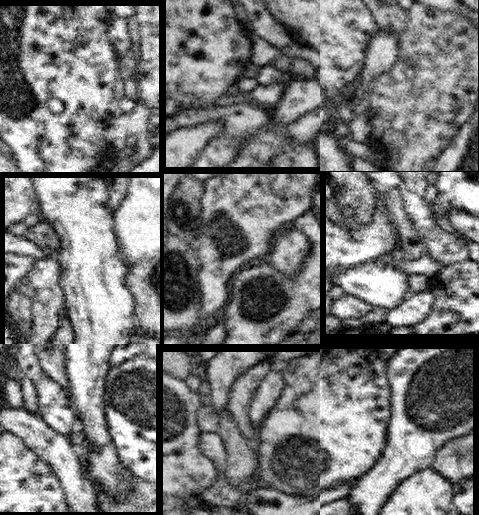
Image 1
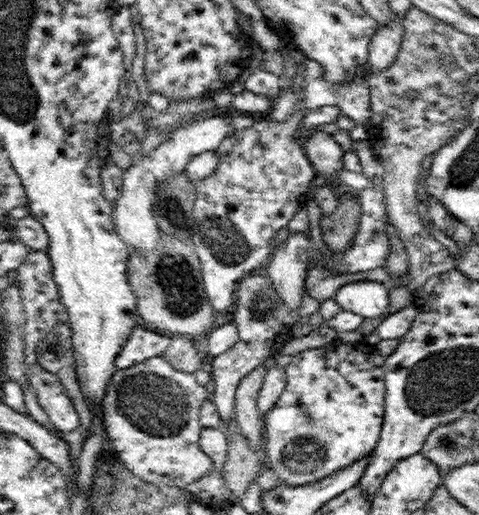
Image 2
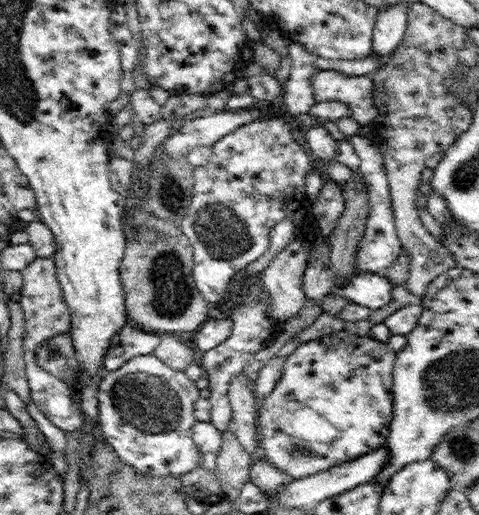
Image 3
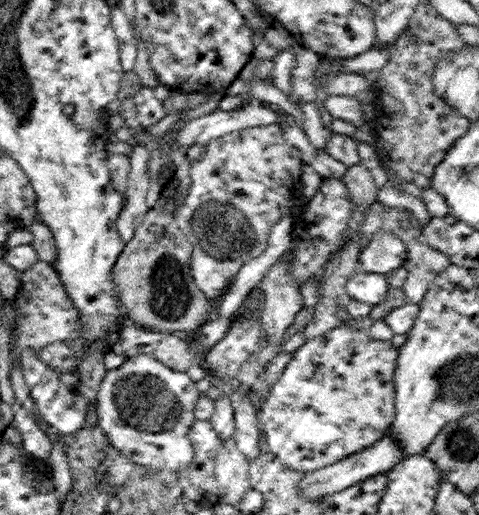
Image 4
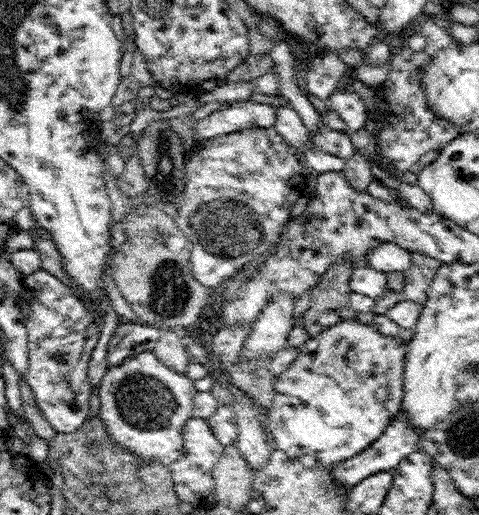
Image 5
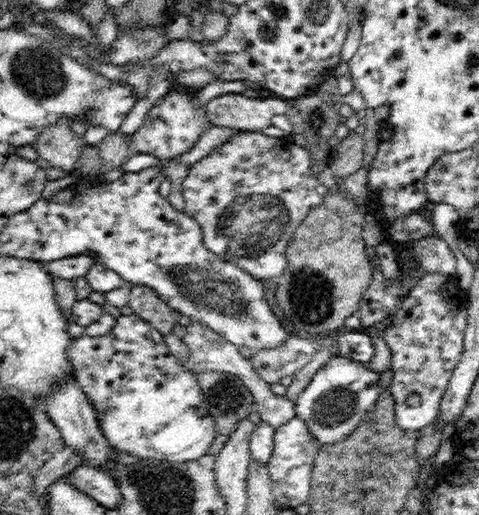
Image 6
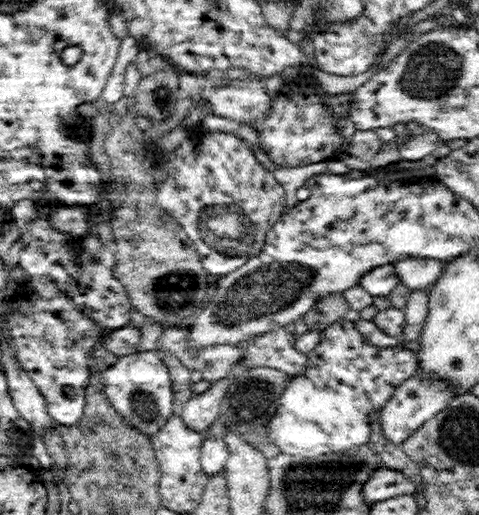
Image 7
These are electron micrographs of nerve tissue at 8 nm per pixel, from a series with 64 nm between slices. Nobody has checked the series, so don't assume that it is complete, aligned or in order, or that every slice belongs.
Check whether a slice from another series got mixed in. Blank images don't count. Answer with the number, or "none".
none

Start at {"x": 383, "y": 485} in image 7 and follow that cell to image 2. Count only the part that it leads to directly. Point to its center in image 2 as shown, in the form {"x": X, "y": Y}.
{"x": 352, "y": 510}

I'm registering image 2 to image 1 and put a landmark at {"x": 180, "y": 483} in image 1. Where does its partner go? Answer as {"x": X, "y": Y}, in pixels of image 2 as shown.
{"x": 179, "y": 479}

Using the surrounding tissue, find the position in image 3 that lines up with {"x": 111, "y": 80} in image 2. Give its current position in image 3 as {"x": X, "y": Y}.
{"x": 109, "y": 79}

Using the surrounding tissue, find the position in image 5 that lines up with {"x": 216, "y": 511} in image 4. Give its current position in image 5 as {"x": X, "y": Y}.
{"x": 216, "y": 512}

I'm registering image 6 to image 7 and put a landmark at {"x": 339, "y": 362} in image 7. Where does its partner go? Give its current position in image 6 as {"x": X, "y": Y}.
{"x": 138, "y": 358}

